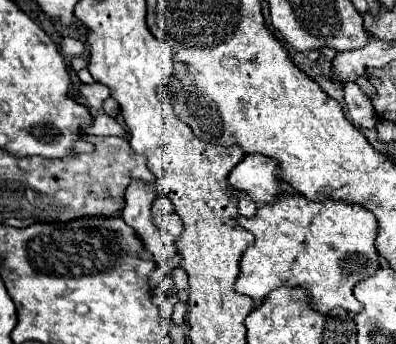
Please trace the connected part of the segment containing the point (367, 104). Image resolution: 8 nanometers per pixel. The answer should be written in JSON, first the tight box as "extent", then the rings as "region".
{"extent":[345,82,377,128],"region":[[[347,82],[347,86],[345,86],[345,104],[349,108],[349,116],[351,116],[353,124],[357,124],[361,128],[375,128],[377,116],[371,106],[371,100],[353,82]]]}

